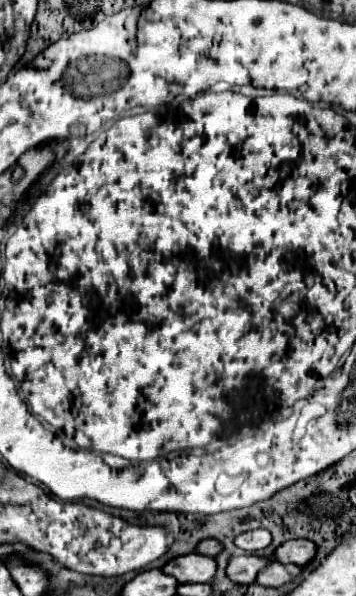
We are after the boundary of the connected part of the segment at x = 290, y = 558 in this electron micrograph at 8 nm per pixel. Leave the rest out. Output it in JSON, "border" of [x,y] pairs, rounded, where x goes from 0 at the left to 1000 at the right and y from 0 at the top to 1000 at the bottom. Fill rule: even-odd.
{"border":[[[820,904],[787,914],[770,924],[770,938],[787,945],[826,945],[826,948],[865,948],[888,935],[888,911],[865,904]]]}

